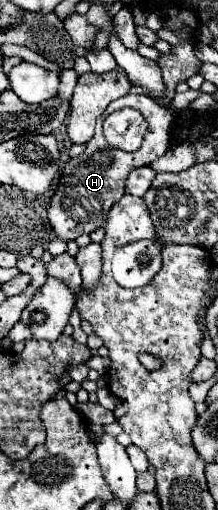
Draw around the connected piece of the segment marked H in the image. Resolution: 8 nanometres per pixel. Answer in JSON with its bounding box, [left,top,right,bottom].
[49,95,175,241]

